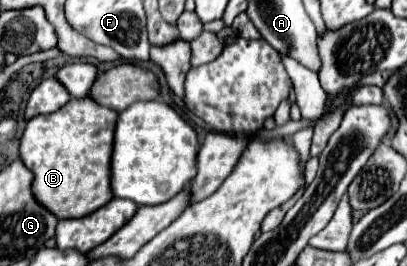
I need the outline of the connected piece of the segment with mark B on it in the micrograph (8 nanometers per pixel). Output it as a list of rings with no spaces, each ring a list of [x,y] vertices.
[[[79,98],[55,114],[43,114],[27,122],[19,140],[19,156],[25,168],[33,172],[31,194],[59,220],[87,216],[113,198],[109,168],[115,118],[117,112],[99,106],[91,98]]]

